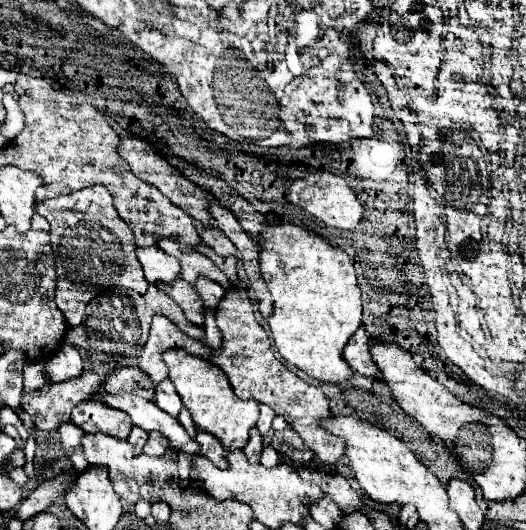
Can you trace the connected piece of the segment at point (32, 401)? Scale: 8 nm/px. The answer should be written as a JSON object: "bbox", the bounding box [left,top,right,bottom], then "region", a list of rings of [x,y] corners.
{"bbox":[20,372,103,432],"region":[[[85,372],[79,378],[71,378],[59,384],[45,384],[39,390],[22,392],[20,405],[31,417],[35,426],[43,432],[51,432],[63,422],[69,422],[71,410],[81,402],[95,396],[103,376]]]}

